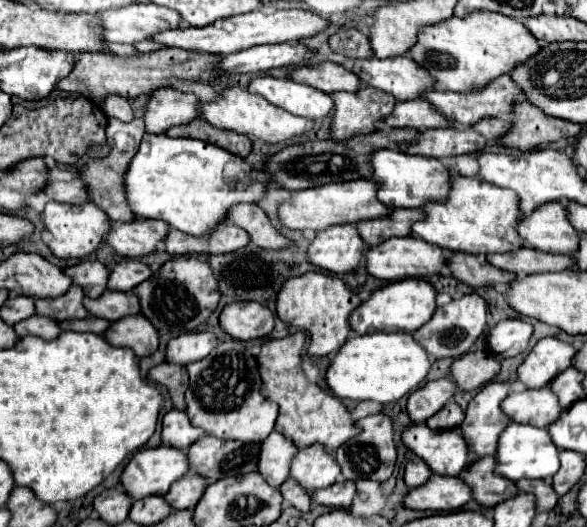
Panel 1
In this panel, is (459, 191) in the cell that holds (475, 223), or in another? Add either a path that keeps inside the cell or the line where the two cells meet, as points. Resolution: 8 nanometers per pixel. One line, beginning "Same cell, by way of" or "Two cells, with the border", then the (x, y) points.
Same cell, by way of (472, 207)

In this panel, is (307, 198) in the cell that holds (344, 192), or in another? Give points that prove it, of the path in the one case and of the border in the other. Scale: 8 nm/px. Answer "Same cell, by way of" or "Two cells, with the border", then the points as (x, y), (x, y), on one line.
Same cell, by way of (326, 195)

